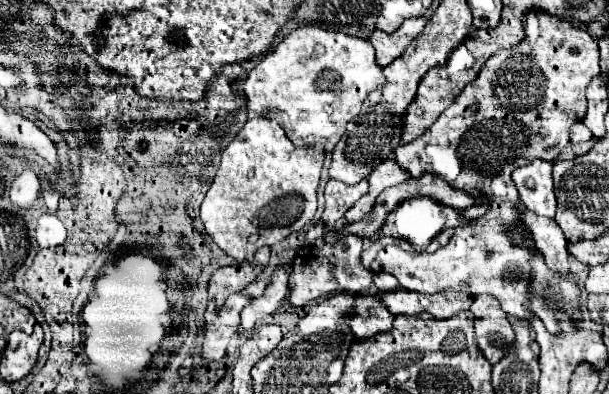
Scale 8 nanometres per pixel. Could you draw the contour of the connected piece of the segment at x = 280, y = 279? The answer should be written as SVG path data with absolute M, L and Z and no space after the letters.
M279 264L271 276L269 286L265 288L261 298L253 298L253 302L244 308L240 314L241 326L245 331L251 331L253 324L265 316L273 314L283 298L287 296L289 290L289 280L287 280L287 264Z

